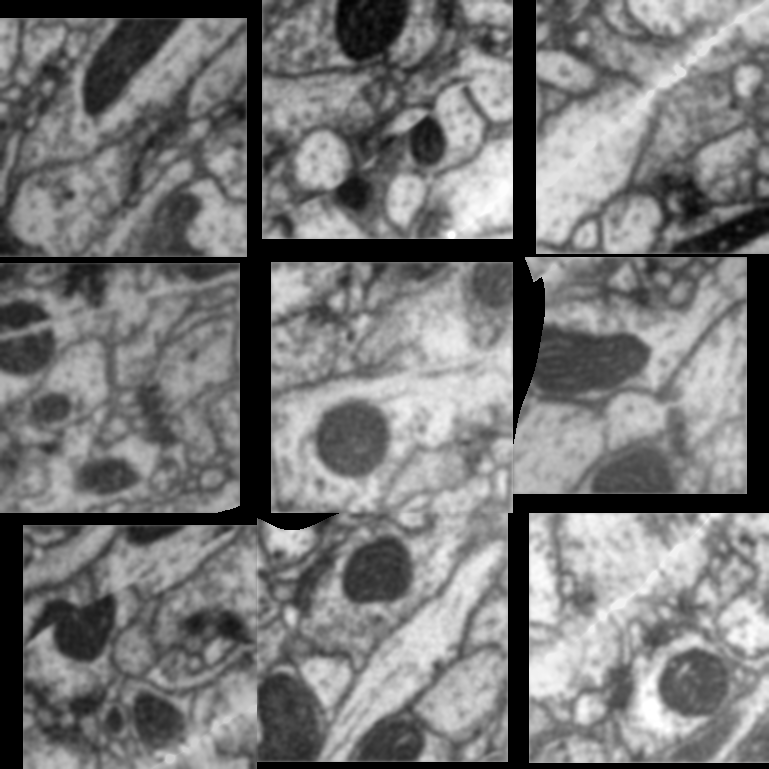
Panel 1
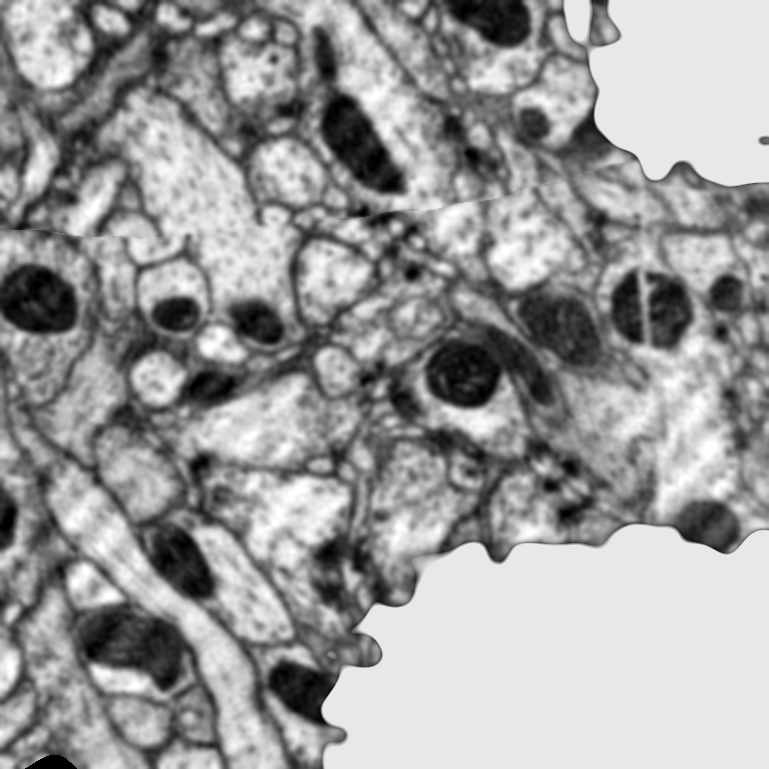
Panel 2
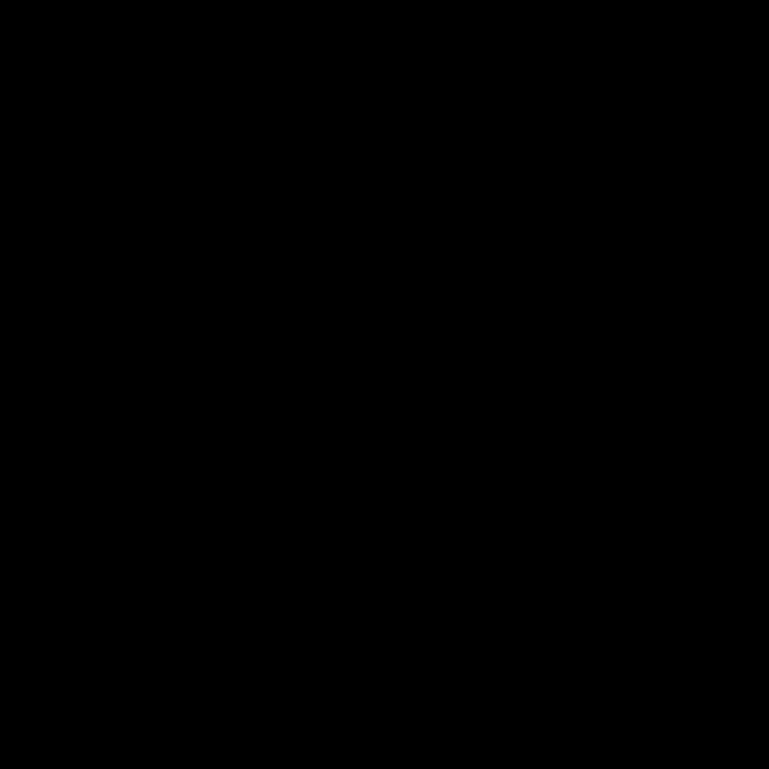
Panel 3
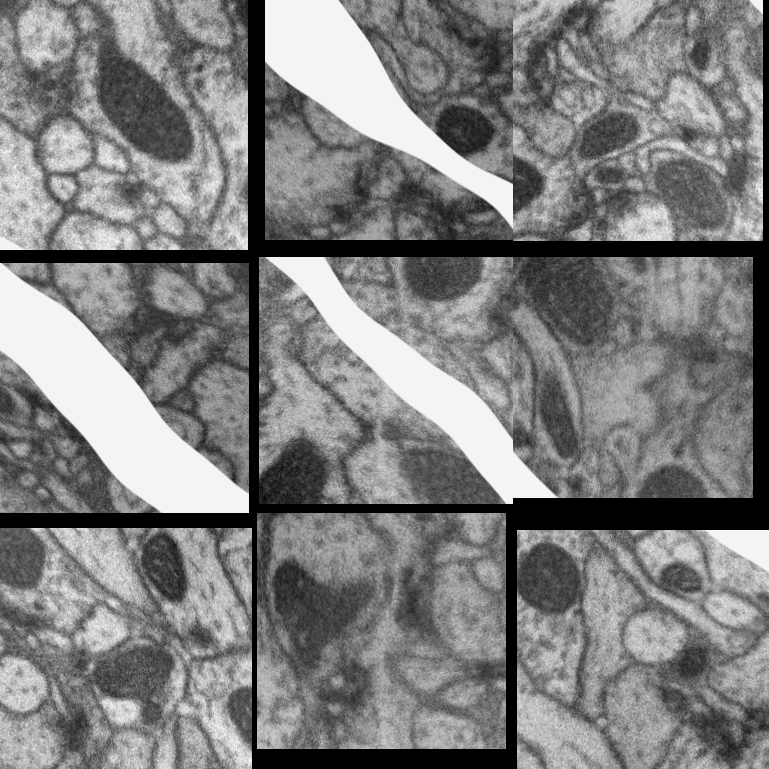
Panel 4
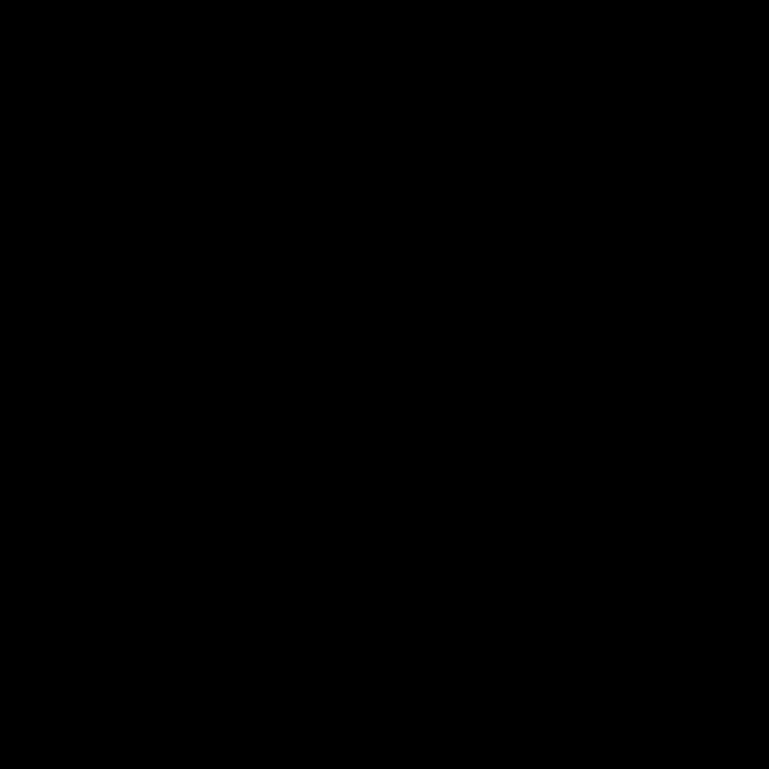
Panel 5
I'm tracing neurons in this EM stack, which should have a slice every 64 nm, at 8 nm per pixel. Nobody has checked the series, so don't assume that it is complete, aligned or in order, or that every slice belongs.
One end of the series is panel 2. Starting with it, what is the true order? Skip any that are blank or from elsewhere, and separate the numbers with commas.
2, 1, 4

